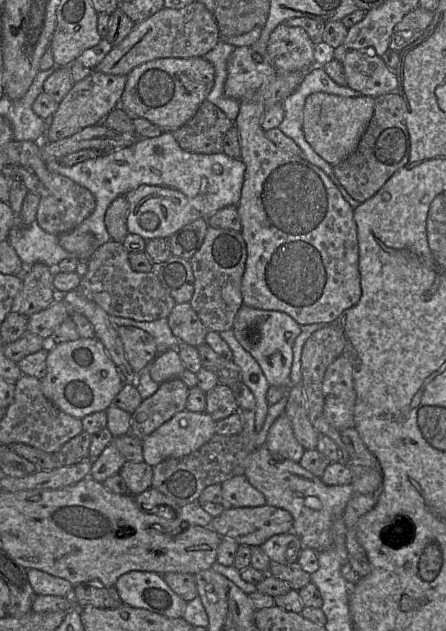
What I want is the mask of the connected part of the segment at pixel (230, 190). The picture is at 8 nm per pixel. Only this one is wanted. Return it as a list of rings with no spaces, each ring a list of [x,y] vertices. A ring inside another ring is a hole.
[[[165,131],[157,137],[139,138],[133,144],[101,154],[97,158],[65,166],[58,160],[46,161],[50,171],[64,175],[91,191],[96,200],[94,211],[83,220],[74,232],[90,232],[98,246],[111,240],[105,225],[109,205],[119,196],[140,185],[159,185],[182,192],[205,218],[230,205],[237,206],[242,192],[245,164],[223,152],[214,154],[191,153],[182,149],[172,132]]]

